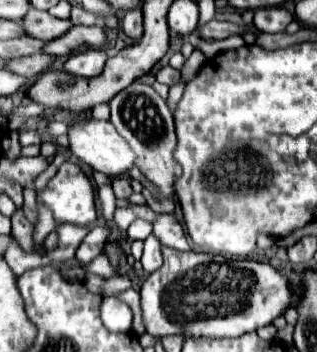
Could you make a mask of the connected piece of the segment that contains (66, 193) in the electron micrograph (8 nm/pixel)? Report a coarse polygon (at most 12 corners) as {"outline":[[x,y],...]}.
{"outline":[[65,161],[37,191],[57,223],[95,223],[93,187]]}

